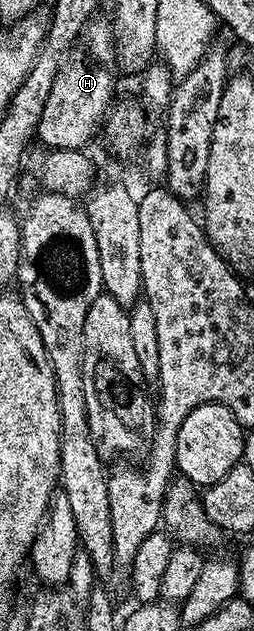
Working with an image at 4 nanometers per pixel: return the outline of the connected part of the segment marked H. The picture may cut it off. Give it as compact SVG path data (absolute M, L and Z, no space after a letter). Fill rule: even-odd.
M93 17L90 19L89 23L86 24L81 30L81 36L77 38L76 43L73 45L72 51L69 52L68 59L62 63L59 73L55 77L55 85L51 87L51 93L47 97L47 105L43 105L43 117L39 117L39 125L37 126L36 138L38 140L42 139L46 143L46 148L56 149L59 151L79 151L82 150L86 145L84 143L89 143L93 139L93 134L98 134L99 128L104 124L110 110L111 104L114 102L113 99L113 70L118 70L119 67L119 47L115 42L115 32L113 30L112 22L108 18L99 19L100 17Z

